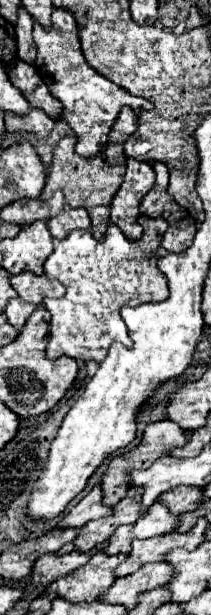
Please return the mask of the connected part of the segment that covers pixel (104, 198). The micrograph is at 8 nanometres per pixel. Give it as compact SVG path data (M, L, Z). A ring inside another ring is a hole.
M123 108L117 122L113 124L111 132L109 132L109 140L101 152L101 156L95 158L85 158L81 160L79 154L75 152L65 152L65 148L57 148L55 156L53 156L53 164L49 168L49 176L47 176L47 186L43 190L41 196L45 196L45 202L51 198L51 190L61 190L65 194L65 200L71 208L85 208L89 212L91 218L91 234L101 240L105 238L107 226L111 224L109 220L109 208L111 208L111 200L115 196L115 192L119 190L123 176L125 176L125 152L123 152L123 144L125 140L137 130L137 112Z

